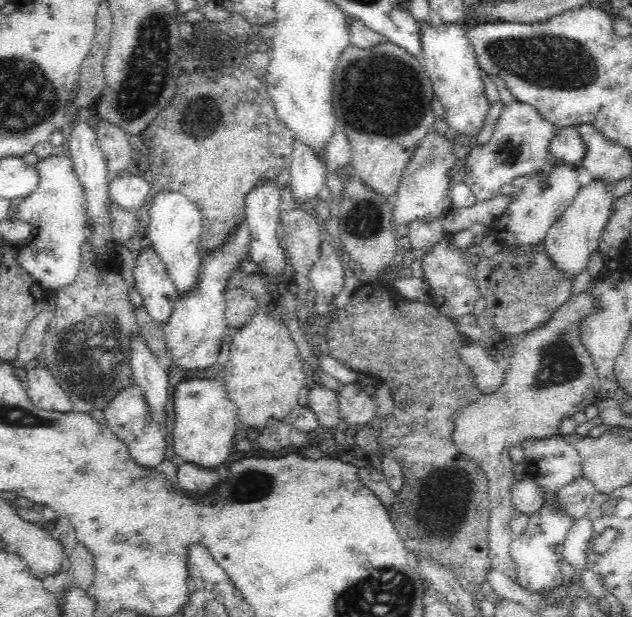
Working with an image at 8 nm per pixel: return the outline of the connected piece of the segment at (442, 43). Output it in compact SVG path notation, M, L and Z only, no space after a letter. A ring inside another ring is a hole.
M420 23L420 41L422 41L421 60L431 80L434 94L440 100L446 123L459 135L472 137L478 135L487 121L491 105L485 95L483 70L478 66L471 42L463 27L457 23L434 24Z

